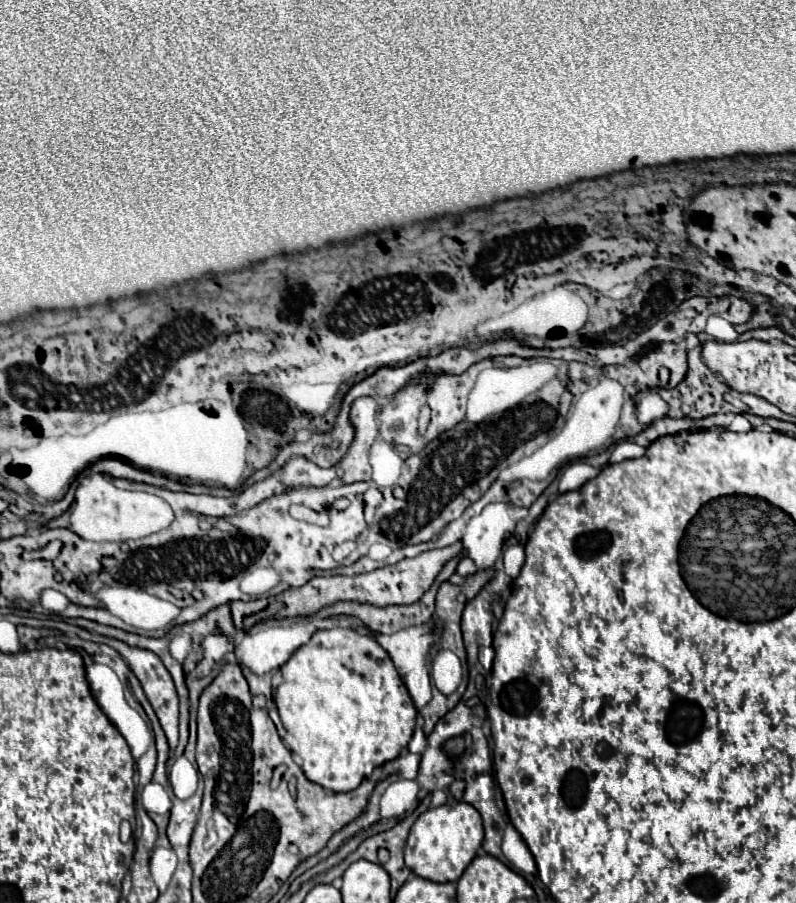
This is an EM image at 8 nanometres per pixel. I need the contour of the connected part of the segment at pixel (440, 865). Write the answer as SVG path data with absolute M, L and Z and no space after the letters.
M447 801L441 807L427 809L417 817L409 831L405 845L405 863L407 867L425 879L447 883L457 881L465 867L473 861L477 849L483 841L483 819L479 811L465 801Z

